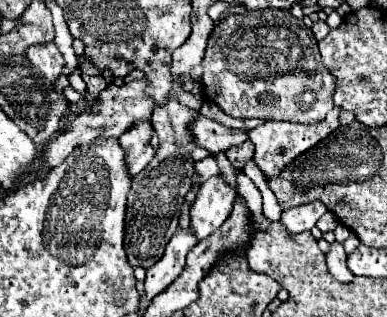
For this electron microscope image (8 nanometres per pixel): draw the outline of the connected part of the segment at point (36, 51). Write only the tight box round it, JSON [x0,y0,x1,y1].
[26,41,64,81]

